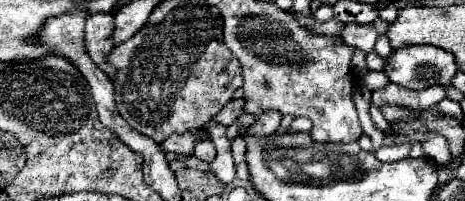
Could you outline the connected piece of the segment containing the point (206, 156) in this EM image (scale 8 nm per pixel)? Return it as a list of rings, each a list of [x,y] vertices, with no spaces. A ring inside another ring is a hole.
[[[203,140],[203,142],[199,142],[197,146],[195,146],[195,152],[193,152],[199,160],[205,160],[205,162],[213,162],[215,160],[215,146],[209,142],[209,140]]]

